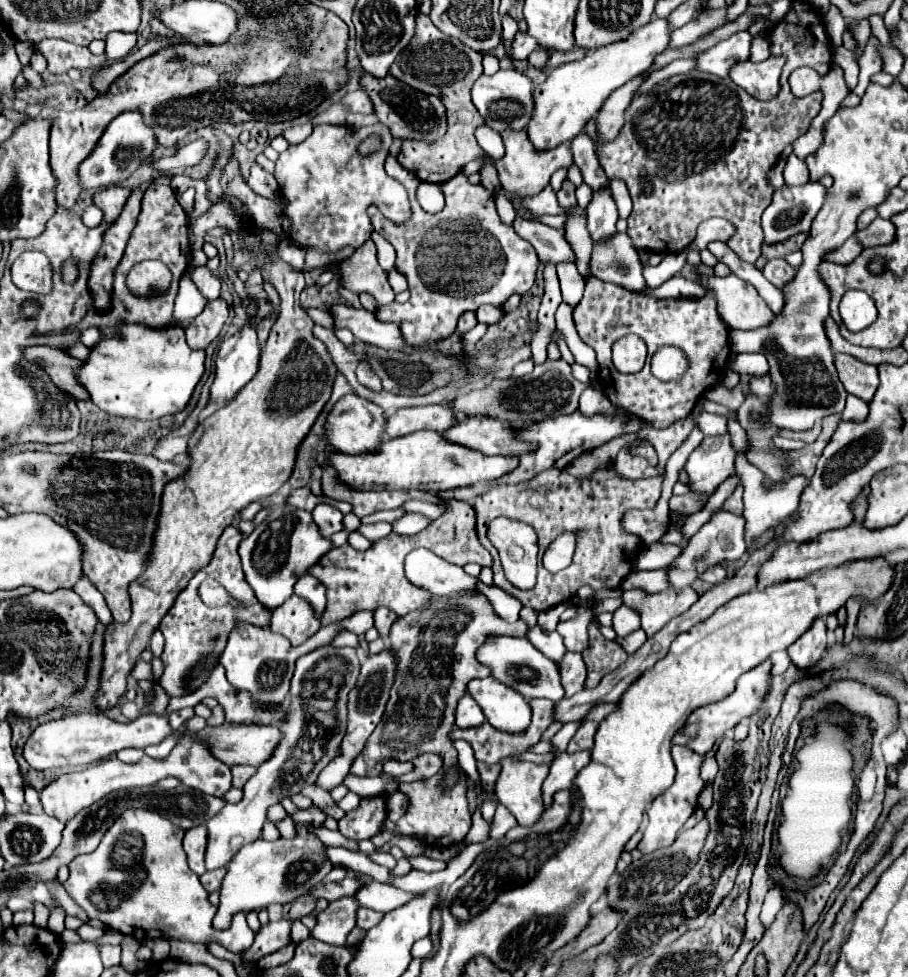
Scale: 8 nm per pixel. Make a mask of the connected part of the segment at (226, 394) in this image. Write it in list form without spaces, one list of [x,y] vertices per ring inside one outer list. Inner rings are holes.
[[[253,326],[241,328],[235,336],[227,338],[215,360],[215,380],[211,384],[209,404],[231,400],[257,372],[259,344]],[[219,358],[227,364],[219,364]]]

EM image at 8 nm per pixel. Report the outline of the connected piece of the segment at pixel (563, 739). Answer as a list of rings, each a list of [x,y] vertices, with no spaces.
[[[577,720],[577,722],[571,722],[571,724],[563,724],[563,728],[553,736],[553,740],[551,740],[551,742],[553,742],[553,744],[555,744],[555,748],[557,748],[557,750],[555,750],[555,756],[567,748],[569,738],[577,732],[577,728],[579,728],[579,726],[581,726],[581,722],[579,722],[579,720]]]

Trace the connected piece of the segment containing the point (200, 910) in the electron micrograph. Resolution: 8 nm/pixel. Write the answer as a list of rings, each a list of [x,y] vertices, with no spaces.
[[[143,808],[125,810],[111,830],[103,836],[101,844],[91,854],[81,854],[69,864],[69,880],[65,882],[67,894],[89,914],[89,918],[101,920],[113,930],[133,936],[137,940],[147,938],[165,938],[165,940],[181,940],[181,942],[217,942],[225,946],[229,952],[243,952],[253,942],[253,930],[245,922],[245,914],[235,914],[231,926],[225,930],[213,928],[215,906],[207,900],[207,890],[201,886],[199,876],[189,870],[185,850],[181,846],[185,830],[175,826],[171,820]]]

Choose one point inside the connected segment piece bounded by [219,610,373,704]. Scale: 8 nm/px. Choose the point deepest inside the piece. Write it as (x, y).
(255, 659)

